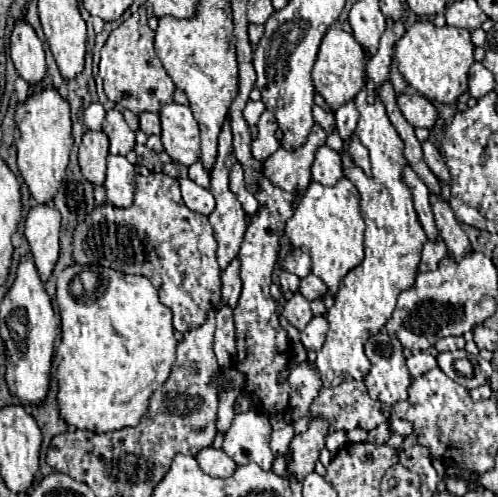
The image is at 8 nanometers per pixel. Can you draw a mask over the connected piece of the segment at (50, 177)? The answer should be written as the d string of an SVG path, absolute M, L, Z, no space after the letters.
M47 88L39 94L27 98L27 102L17 106L15 112L15 146L17 146L17 166L29 188L29 194L37 204L49 204L63 182L71 140L71 116L69 104L59 96L55 88Z

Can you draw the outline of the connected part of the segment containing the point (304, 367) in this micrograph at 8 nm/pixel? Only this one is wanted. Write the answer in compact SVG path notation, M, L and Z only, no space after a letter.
M309 360L295 364L289 374L289 384L293 388L293 394L289 400L293 420L309 416L311 414L309 406L321 390L321 376L319 376L315 364Z

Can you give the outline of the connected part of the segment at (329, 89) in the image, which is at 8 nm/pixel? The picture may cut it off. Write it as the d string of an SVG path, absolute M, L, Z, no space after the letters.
M331 26L329 32L325 34L315 66L313 66L313 84L315 90L323 96L323 100L327 102L327 106L331 110L337 110L339 106L343 106L345 102L353 100L357 96L357 92L365 86L363 80L363 48L357 44L357 40L347 34L345 30L341 30L341 26Z

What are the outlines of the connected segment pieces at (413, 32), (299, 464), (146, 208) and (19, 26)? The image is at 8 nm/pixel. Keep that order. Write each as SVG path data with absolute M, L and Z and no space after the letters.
M417 20L401 40L395 44L395 58L399 62L399 72L403 74L405 82L413 86L419 94L429 100L455 104L457 98L467 92L467 74L473 60L475 44L471 42L471 32L463 28L443 26L437 28L433 22Z
M311 416L309 428L291 440L291 462L287 462L285 478L295 476L297 480L303 480L313 472L315 462L319 460L319 452L325 448L327 434L327 420L323 420L321 416Z
M163 172L137 176L133 206L97 206L73 232L77 264L101 264L147 276L159 290L161 302L173 310L173 326L179 332L199 328L207 312L221 306L221 268L217 268L215 250L217 242L207 216L191 212L183 204L179 182Z
M17 22L11 34L11 60L17 68L17 74L31 86L39 84L45 78L47 62L43 44L37 38L35 30L25 22Z

